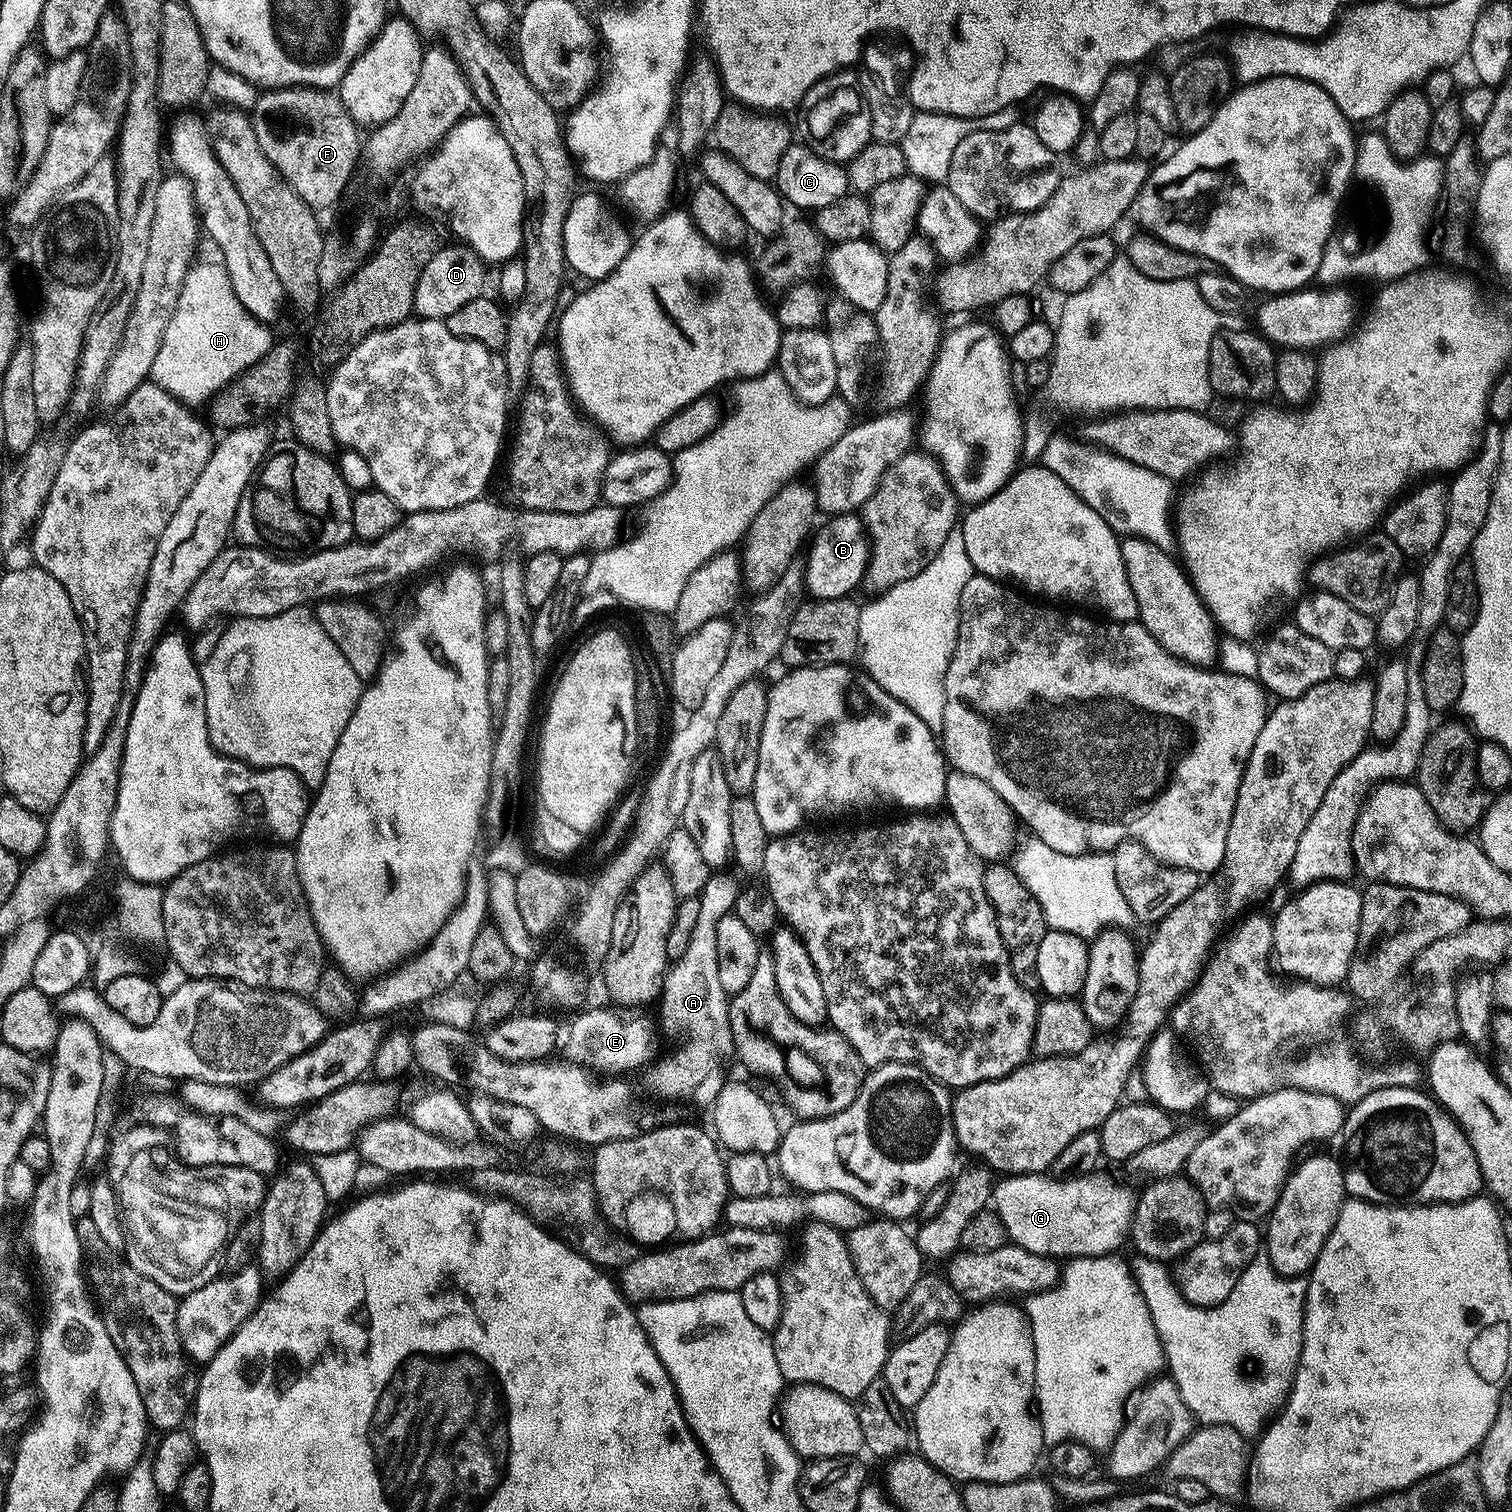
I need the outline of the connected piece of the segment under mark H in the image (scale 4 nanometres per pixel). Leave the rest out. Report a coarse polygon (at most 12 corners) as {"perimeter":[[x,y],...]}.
{"perimeter":[[193,263],[151,383],[209,401],[274,343],[223,263]]}

